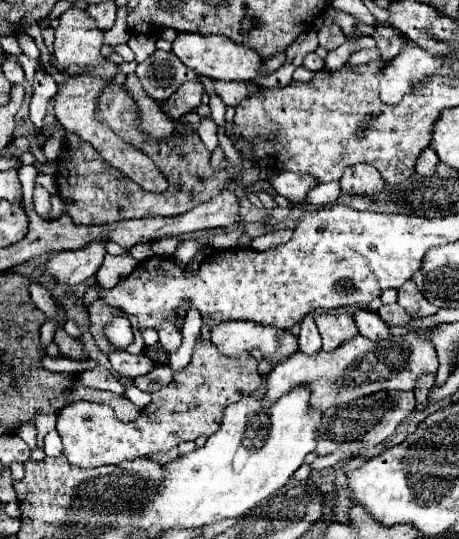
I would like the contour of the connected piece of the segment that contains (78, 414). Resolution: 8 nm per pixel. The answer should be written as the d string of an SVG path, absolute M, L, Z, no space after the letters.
M199 336L191 362L179 370L165 388L153 392L151 404L141 410L137 420L121 422L111 406L95 402L71 402L61 408L57 432L63 440L63 454L75 466L95 468L103 464L121 464L137 456L167 452L185 440L197 440L201 434L211 436L223 420L223 410L231 402L237 402L241 396L259 388L261 374L257 372L257 366L259 362L249 352L223 356L211 340Z

